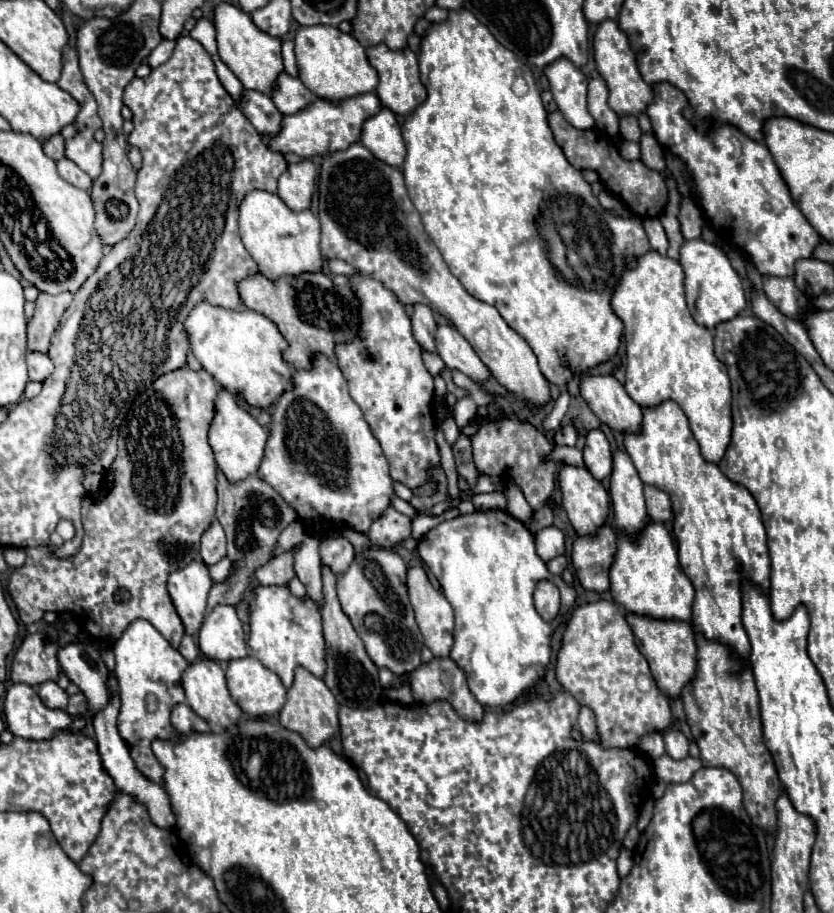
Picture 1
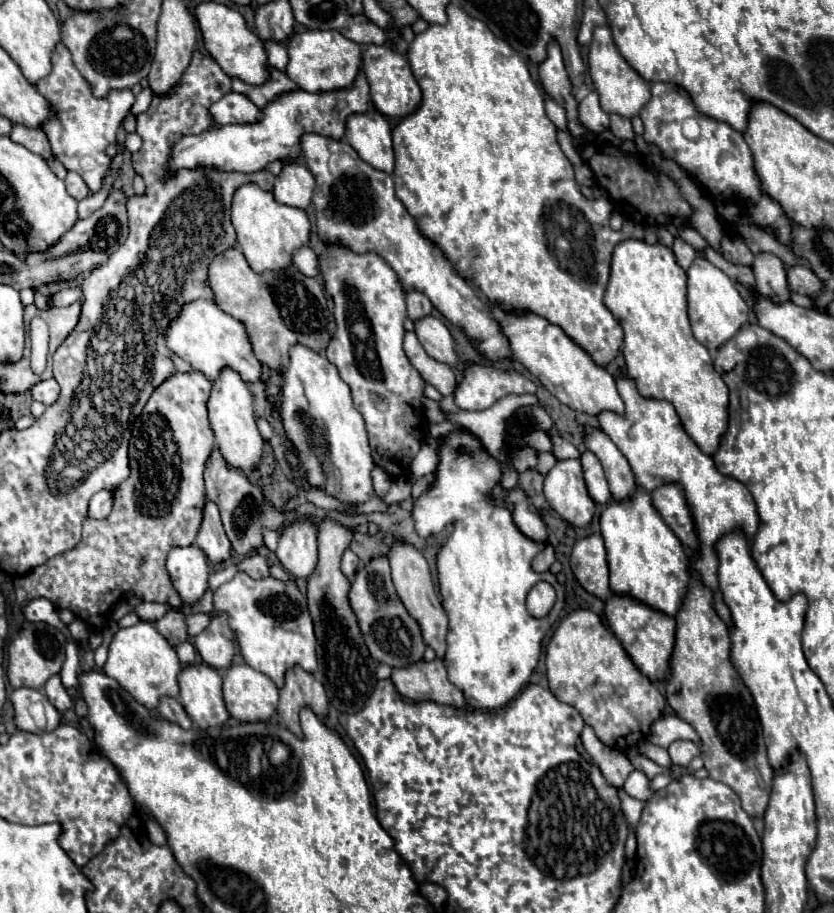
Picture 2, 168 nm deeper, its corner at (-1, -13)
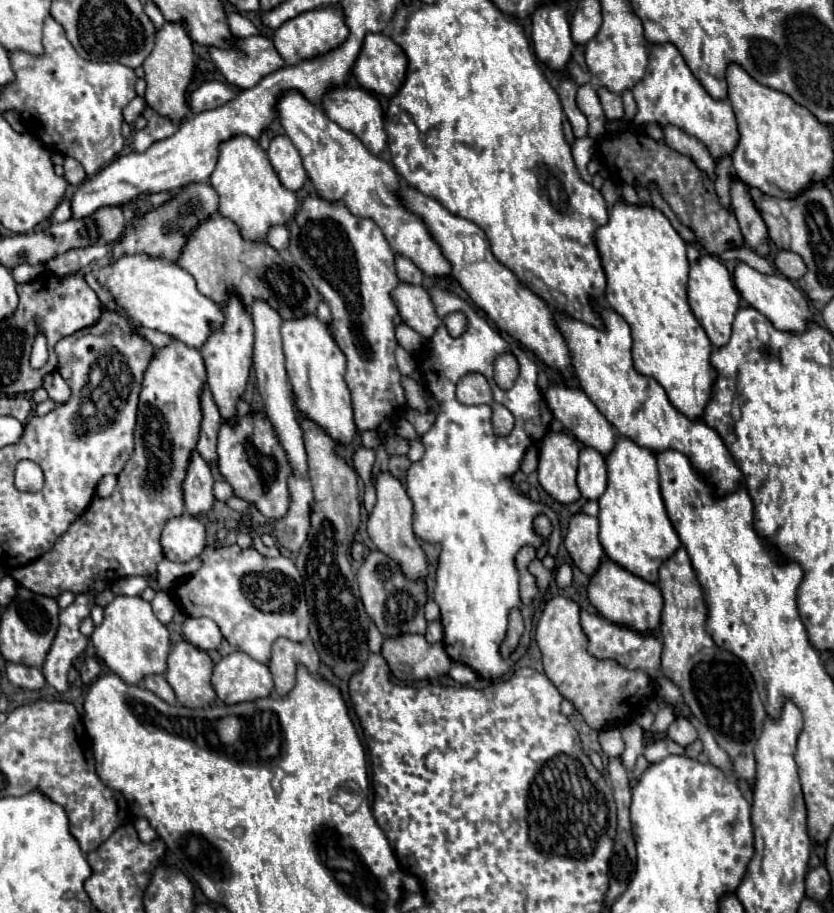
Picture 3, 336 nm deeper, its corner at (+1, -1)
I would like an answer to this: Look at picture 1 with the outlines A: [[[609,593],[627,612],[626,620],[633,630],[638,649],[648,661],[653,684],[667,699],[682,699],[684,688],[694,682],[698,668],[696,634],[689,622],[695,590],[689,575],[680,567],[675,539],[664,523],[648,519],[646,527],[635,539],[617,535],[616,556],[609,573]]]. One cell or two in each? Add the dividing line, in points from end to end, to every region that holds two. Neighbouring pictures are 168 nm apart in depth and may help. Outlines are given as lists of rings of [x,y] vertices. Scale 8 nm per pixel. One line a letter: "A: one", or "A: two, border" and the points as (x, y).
A: two, border (627, 614), (635, 613), (662, 620), (688, 621)

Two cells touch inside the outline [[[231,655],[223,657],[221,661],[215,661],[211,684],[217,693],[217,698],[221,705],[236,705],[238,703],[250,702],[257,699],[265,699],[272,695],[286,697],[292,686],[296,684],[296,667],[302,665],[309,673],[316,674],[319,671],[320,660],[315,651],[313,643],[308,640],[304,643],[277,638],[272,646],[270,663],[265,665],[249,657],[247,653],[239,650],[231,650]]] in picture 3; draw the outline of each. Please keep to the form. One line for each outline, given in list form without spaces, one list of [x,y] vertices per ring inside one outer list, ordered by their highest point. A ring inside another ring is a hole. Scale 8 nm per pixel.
[[[285,637],[277,638],[268,663],[274,681],[273,695],[286,697],[292,691],[292,686],[296,684],[298,665],[317,675],[320,660],[313,643],[310,640],[299,643]]]
[[[231,650],[231,655],[215,661],[211,684],[221,705],[236,705],[270,697],[274,681],[268,665]]]

